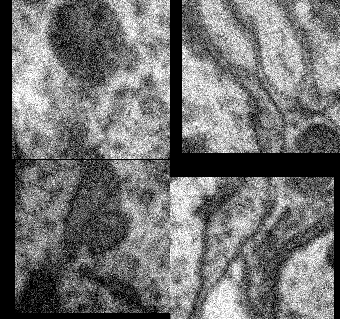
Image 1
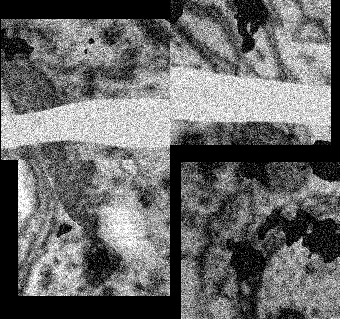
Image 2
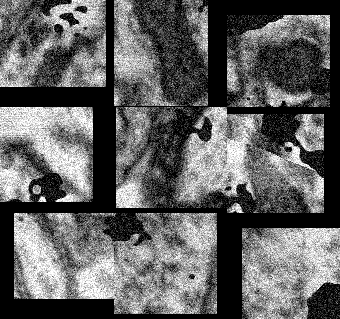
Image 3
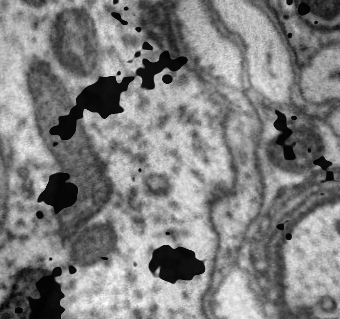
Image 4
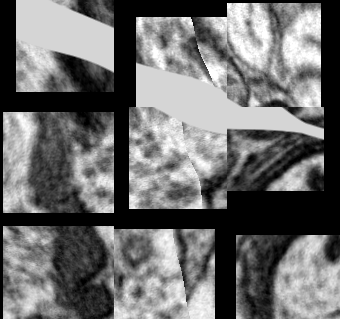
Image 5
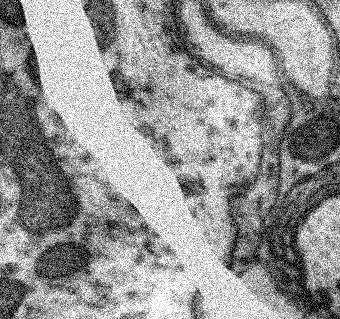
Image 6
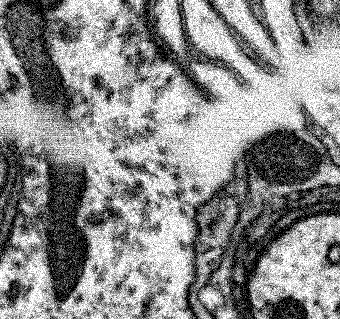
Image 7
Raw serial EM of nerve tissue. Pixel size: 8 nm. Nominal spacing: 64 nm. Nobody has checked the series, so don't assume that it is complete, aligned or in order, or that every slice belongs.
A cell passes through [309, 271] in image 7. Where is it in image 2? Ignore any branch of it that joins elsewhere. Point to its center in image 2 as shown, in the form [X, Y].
[298, 309]

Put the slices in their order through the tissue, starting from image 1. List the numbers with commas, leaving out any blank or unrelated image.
1, 5, 4, 6, 3, 2, 7

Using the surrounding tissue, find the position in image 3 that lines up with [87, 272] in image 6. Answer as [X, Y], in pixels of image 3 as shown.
[116, 262]

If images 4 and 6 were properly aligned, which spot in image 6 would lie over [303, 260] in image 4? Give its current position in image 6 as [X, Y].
[322, 247]

